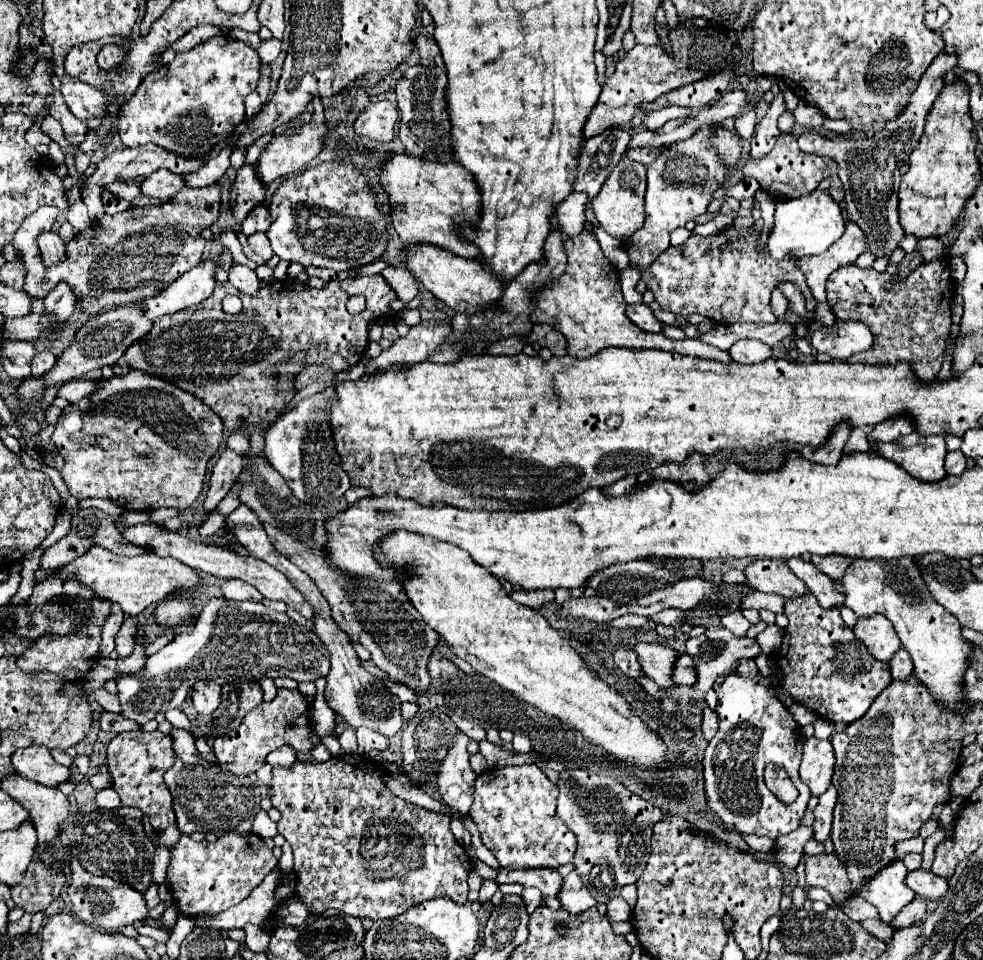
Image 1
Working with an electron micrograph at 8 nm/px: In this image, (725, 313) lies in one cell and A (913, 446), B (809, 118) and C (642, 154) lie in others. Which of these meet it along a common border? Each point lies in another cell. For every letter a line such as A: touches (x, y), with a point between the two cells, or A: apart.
A: apart
B: apart
C: apart

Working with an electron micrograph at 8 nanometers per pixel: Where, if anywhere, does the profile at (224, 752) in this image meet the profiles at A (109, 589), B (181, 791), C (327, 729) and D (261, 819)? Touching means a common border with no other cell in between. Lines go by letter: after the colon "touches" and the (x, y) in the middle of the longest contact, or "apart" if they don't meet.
A: apart
B: touches (231, 772)
C: touches (312, 726)
D: apart

